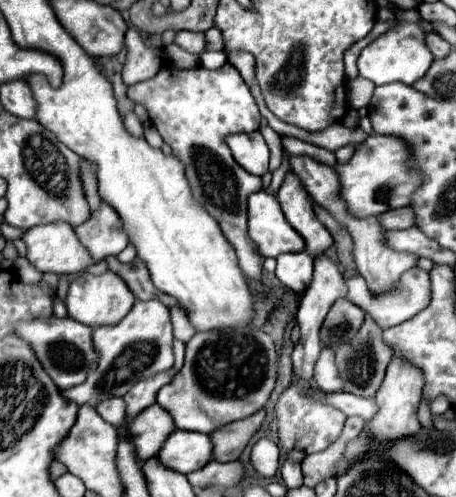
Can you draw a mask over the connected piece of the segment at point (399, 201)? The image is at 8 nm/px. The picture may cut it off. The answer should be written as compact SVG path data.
M370 134L364 142L356 146L356 152L346 164L334 166L340 178L340 198L346 202L348 212L354 218L368 218L388 212L392 208L408 206L412 200L412 190L420 184L420 174L408 172L408 148L400 138Z

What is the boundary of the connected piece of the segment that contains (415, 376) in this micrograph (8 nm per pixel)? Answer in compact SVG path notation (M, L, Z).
M394 350L392 354L392 362L386 370L386 378L376 394L376 402L378 402L378 414L366 424L370 434L374 436L376 444L384 444L388 440L396 440L408 434L416 434L420 430L420 422L418 422L418 404L422 400L422 388L424 388L424 376L422 370L418 370L416 366L410 366L400 350Z

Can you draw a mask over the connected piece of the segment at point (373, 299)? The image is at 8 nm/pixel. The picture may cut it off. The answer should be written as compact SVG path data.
M412 268L412 270L404 272L402 278L400 278L400 282L394 286L394 290L390 290L390 292L384 294L384 296L374 296L374 294L370 294L362 276L348 278L346 284L348 284L348 300L354 302L356 306L360 306L360 308L362 308L366 314L370 314L372 318L376 318L382 328L396 326L396 324L400 324L400 322L412 318L416 312L424 310L424 306L428 304L428 298L430 298L430 276L428 276L428 272L424 272L424 270L420 270L420 268Z

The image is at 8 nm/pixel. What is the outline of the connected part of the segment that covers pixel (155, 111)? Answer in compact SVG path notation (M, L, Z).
M230 62L220 70L206 70L202 66L178 70L168 64L154 78L130 86L128 98L146 106L152 124L164 142L170 144L172 154L184 164L196 202L202 204L208 214L218 218L224 236L236 250L242 272L252 280L260 280L262 258L256 250L256 242L250 240L246 230L246 202L248 194L262 190L262 180L240 170L240 166L230 158L232 154L228 146L224 146L228 134L258 130L262 120L258 104L240 72Z

